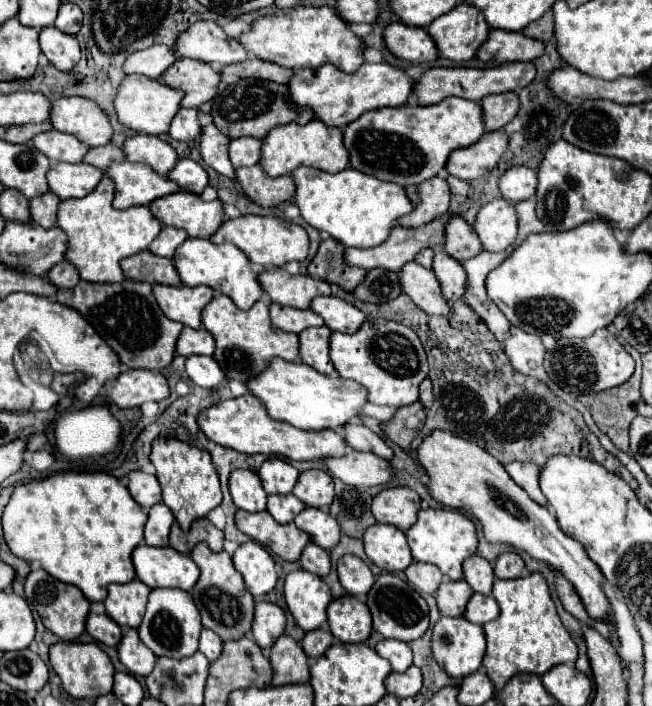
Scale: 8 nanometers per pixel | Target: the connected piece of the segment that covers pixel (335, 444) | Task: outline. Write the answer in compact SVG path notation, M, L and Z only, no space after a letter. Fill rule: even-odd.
M243 395L239 399L219 401L213 407L205 409L199 415L201 431L215 443L223 447L231 447L241 453L265 453L265 455L281 455L293 461L313 461L313 459L327 459L327 457L343 457L349 451L347 441L337 431L299 431L297 427L284 421L271 419L267 409L255 395Z

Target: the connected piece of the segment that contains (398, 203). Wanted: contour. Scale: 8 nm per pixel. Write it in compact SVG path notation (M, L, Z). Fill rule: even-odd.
M299 167L291 175L297 185L295 205L301 209L301 217L311 227L327 231L345 247L375 247L385 243L397 219L415 209L403 187L355 169L331 175L315 167Z

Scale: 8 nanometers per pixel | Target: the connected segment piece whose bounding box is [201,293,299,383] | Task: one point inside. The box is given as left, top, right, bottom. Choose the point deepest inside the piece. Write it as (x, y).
(247, 342)

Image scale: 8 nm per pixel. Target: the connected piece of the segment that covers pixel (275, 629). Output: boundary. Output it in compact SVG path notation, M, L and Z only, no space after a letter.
M269 601L255 603L255 619L253 619L253 637L259 647L271 647L275 639L285 629L285 613L279 605Z

